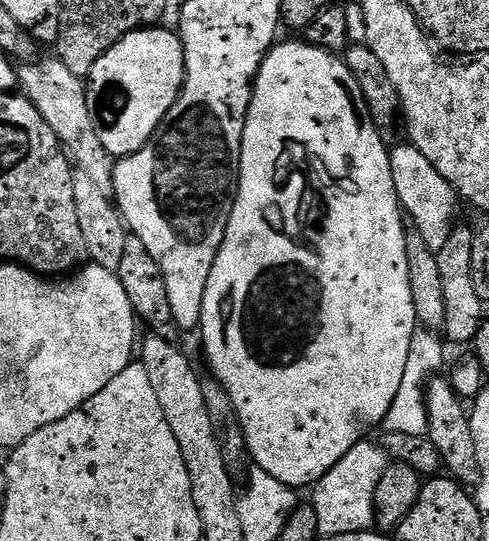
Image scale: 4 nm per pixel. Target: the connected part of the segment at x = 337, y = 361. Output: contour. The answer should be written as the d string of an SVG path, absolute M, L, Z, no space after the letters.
M306 40L281 42L272 45L271 49L267 51L267 56L261 64L251 92L251 103L247 109L247 123L245 124L243 147L241 148L239 191L235 197L233 212L229 216L229 224L225 228L225 240L221 240L221 248L217 252L217 260L213 260L213 272L209 272L199 330L201 335L203 334L203 350L207 353L207 362L211 365L210 373L225 388L229 400L233 400L233 408L239 417L239 426L242 428L243 435L247 441L247 452L250 461L258 469L269 472L269 476L273 476L273 480L281 480L281 484L292 488L300 488L299 486L311 488L314 487L316 482L321 480L321 476L325 476L325 472L329 472L329 468L333 468L333 464L337 464L337 460L341 460L341 456L345 456L345 452L349 452L349 448L353 448L357 443L364 441L370 435L367 433L374 426L376 428L382 427L386 413L389 412L389 408L393 405L393 400L397 397L397 392L400 391L401 380L404 379L405 364L408 363L409 344L417 329L417 323L415 321L415 309L413 308L413 292L409 288L409 260L405 256L405 236L407 235L405 225L403 226L403 222L405 223L405 211L399 205L397 188L393 188L389 147L381 140L381 136L377 136L377 128L373 128L373 120L369 116L369 108L357 88L357 80L353 80L353 72L349 72L346 61L340 55L332 54L329 50L322 50L320 46L311 46Z

